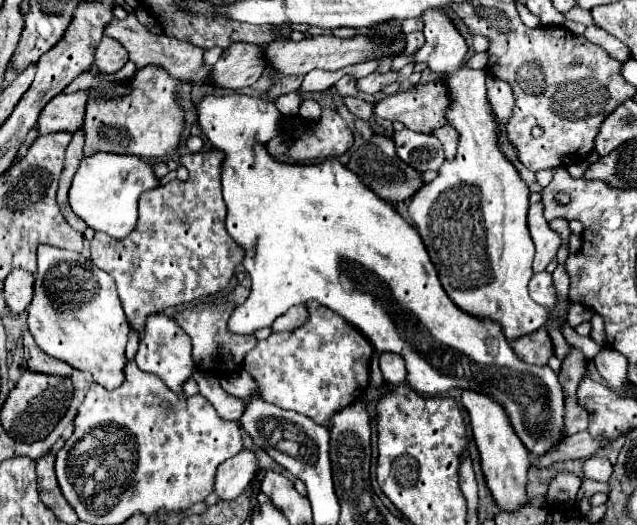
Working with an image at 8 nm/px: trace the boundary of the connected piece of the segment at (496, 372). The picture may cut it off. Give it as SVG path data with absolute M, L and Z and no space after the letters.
M230 93L230 95L210 95L204 97L198 103L198 123L202 127L202 133L206 135L206 139L220 151L226 153L224 165L222 165L222 191L224 191L224 201L228 207L228 217L226 217L226 229L232 235L232 239L244 247L246 257L242 261L242 265L246 267L246 271L252 277L252 291L250 297L236 307L236 311L232 313L228 327L230 331L244 335L244 333L254 333L256 329L262 327L270 327L274 323L276 317L280 317L282 313L286 313L290 307L300 305L300 303L308 303L308 301L318 301L324 307L330 307L334 313L338 313L342 319L346 319L350 325L354 325L370 343L378 353L396 353L404 359L406 363L406 387L420 393L420 395L442 395L450 389L462 389L462 391L478 391L484 395L494 397L506 411L516 435L520 437L520 441L524 443L524 447L530 451L532 457L538 455L546 455L546 451L550 451L550 447L556 447L556 443L566 437L566 425L564 425L564 391L562 385L556 377L556 373L544 365L526 365L522 359L516 357L516 353L512 351L510 343L504 339L502 335L502 327L498 327L494 321L490 319L474 319L474 315L466 315L466 311L462 311L460 307L454 307L454 303L450 303L450 297L446 295L446 291L442 289L442 285L438 283L438 273L434 271L434 265L430 263L428 251L418 235L418 231L394 209L394 205L382 201L378 195L374 195L374 191L366 189L362 185L362 181L350 171L346 169L338 159L328 159L320 165L286 165L286 163L278 163L274 161L264 145L270 141L270 137L276 137L280 133L280 121L282 121L282 113L276 109L276 105L272 101L266 99L258 99L258 97L250 97L250 95L242 95L242 93Z

